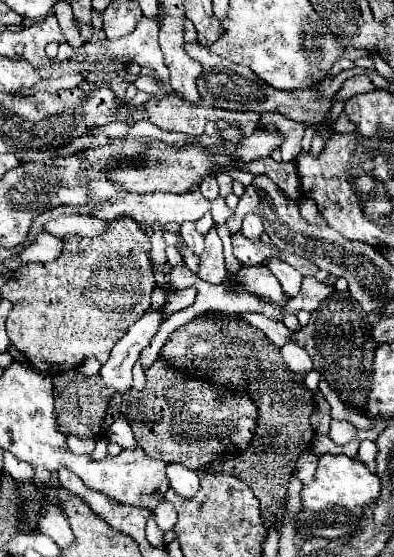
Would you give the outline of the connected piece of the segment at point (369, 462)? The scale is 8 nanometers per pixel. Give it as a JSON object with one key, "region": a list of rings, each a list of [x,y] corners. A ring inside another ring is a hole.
{"region":[[[361,441],[361,447],[359,447],[359,453],[357,453],[357,459],[361,463],[365,463],[367,467],[375,469],[375,457],[377,457],[377,447],[373,441]]]}

